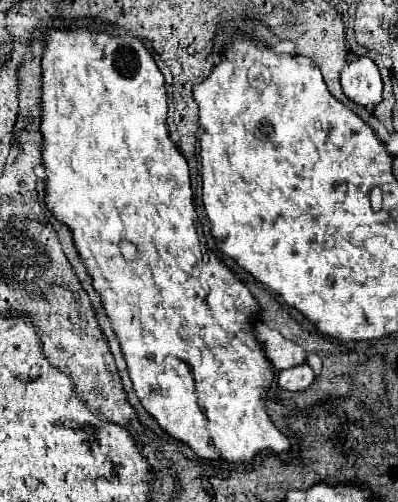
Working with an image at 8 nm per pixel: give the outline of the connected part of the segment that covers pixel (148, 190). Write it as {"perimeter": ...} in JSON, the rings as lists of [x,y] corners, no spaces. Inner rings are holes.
{"perimeter":[[[50,28],[44,42],[40,132],[44,138],[46,208],[72,234],[78,258],[86,266],[118,336],[136,396],[162,430],[186,442],[200,458],[250,462],[264,448],[288,450],[288,438],[274,428],[264,410],[264,394],[274,376],[284,390],[306,390],[312,384],[312,368],[298,364],[282,370],[282,378],[274,372],[254,336],[258,302],[208,250],[192,200],[186,158],[166,130],[164,76],[152,54],[134,36],[110,36],[88,28]],[[124,240],[136,246],[134,260],[122,256],[120,244]]]}

